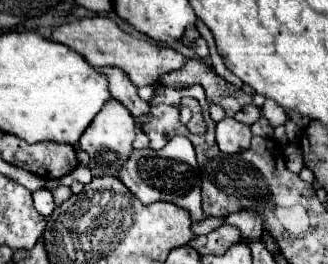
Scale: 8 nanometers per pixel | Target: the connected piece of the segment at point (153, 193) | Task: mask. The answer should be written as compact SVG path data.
M185 136L171 138L161 150L133 150L129 160L121 166L117 172L117 178L143 202L153 204L157 200L173 202L185 210L189 210L191 218L195 222L203 220L203 208L201 208L201 182L199 182L199 168L195 160L195 148Z

